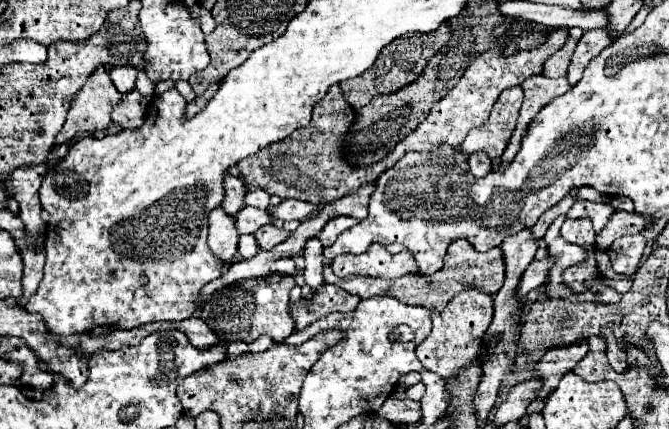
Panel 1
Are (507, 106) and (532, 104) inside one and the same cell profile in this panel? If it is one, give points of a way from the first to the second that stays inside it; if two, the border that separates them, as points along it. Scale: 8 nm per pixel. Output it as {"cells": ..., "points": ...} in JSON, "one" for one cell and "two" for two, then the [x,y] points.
{"cells":"two","points":[[498,162],[517,126],[519,113],[524,101],[524,91],[521,86]]}

